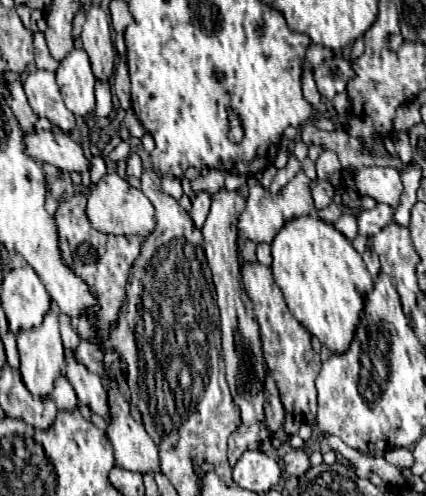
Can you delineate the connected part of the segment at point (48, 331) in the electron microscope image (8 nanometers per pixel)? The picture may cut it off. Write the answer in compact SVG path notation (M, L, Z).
M51 301L50 312L44 316L44 322L30 330L20 330L18 334L18 352L20 352L20 374L26 384L26 388L34 396L50 396L54 388L54 380L60 376L62 364L64 364L64 348L58 332L59 308Z

